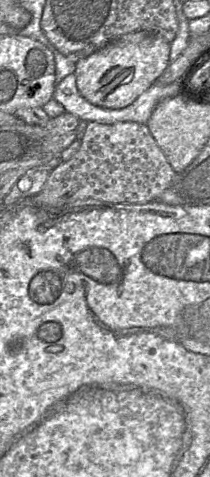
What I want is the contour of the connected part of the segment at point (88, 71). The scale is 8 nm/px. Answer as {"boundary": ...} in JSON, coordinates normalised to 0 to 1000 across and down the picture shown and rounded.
{"boundary":[[[700,65],[605,69],[376,126],[352,149],[376,195],[429,216],[576,229],[619,220],[805,136],[810,90]]]}

